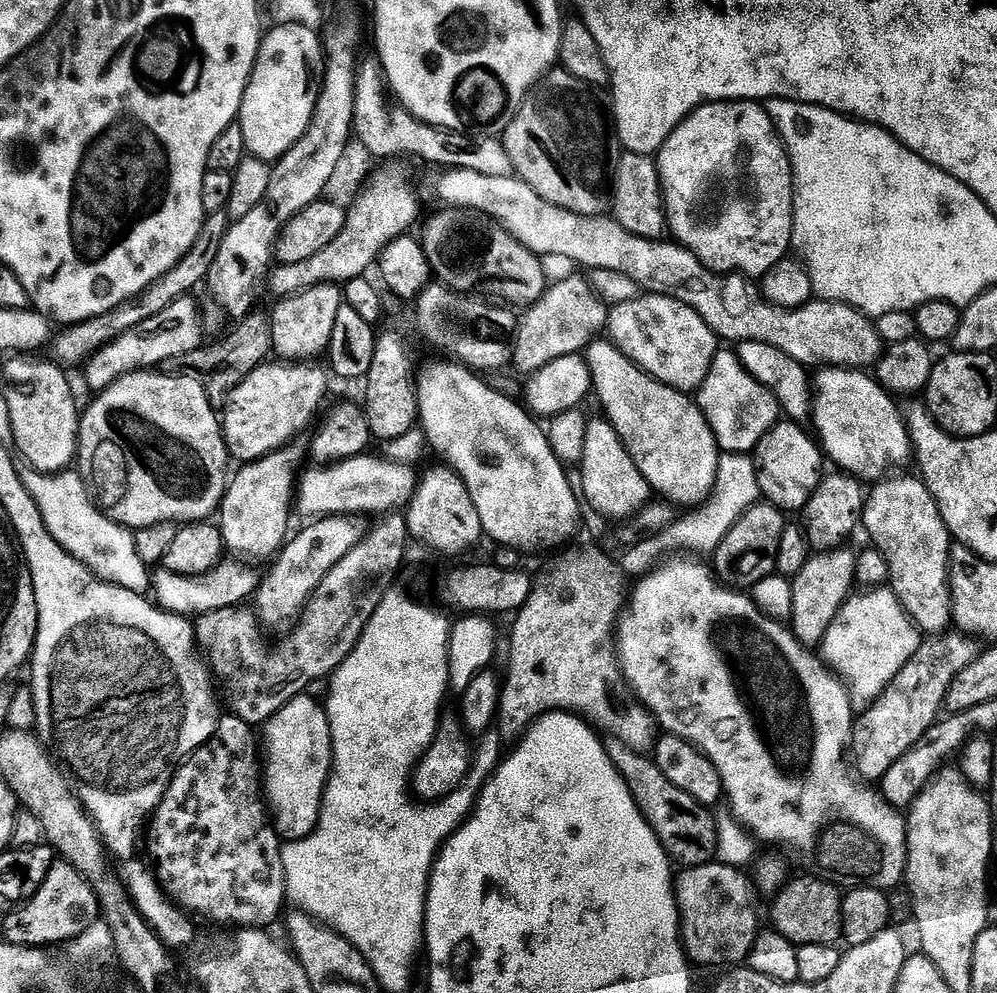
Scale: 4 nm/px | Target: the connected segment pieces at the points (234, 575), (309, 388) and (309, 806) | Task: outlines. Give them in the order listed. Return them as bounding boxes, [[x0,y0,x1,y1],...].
[[152,558,262,616],[222,362,329,462],[262,694,332,841]]

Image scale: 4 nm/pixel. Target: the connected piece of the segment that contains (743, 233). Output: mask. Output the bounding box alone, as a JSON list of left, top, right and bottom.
[655,100,792,278]

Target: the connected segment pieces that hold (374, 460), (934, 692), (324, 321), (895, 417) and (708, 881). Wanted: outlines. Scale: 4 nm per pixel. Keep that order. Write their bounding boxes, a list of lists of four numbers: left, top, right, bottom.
[[298,455,418,516],[850,635,978,782],[270,284,344,362],[814,367,914,482],[674,862,758,965]]

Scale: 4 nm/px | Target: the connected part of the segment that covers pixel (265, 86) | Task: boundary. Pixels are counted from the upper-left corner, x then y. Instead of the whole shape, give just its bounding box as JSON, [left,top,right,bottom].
[238,24,324,162]

